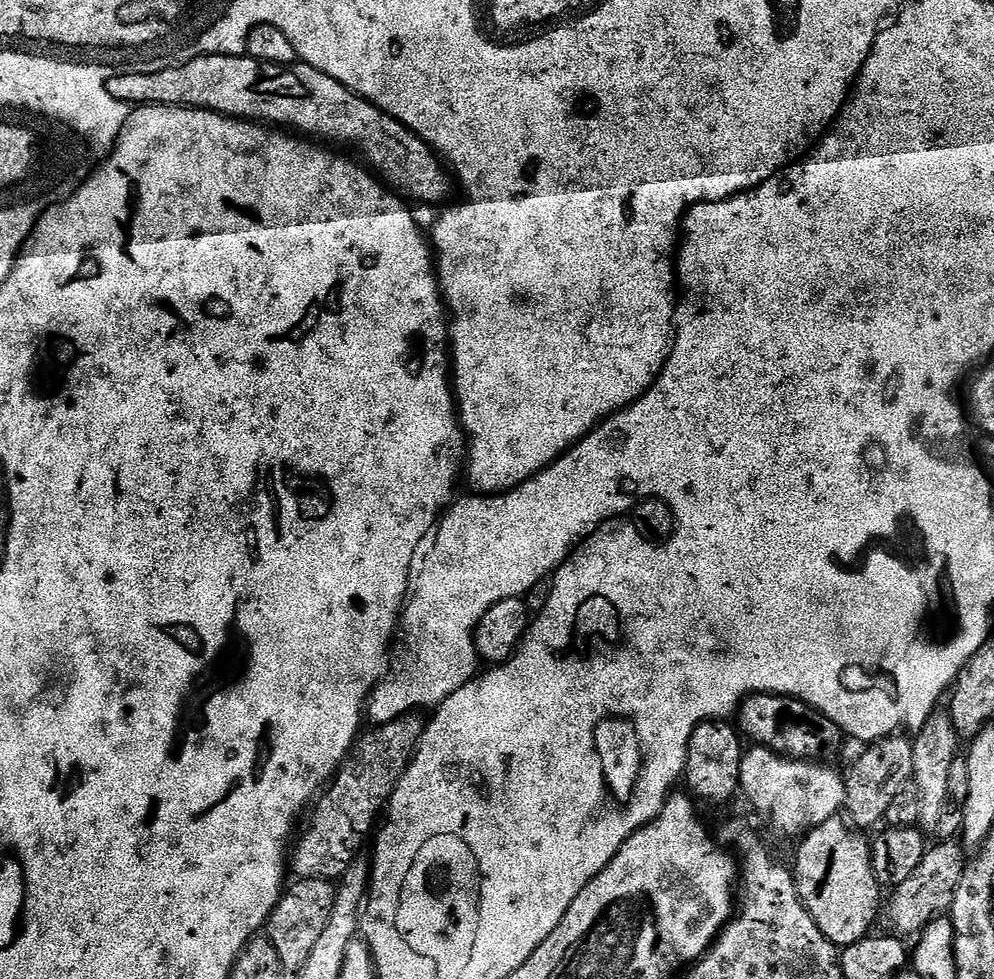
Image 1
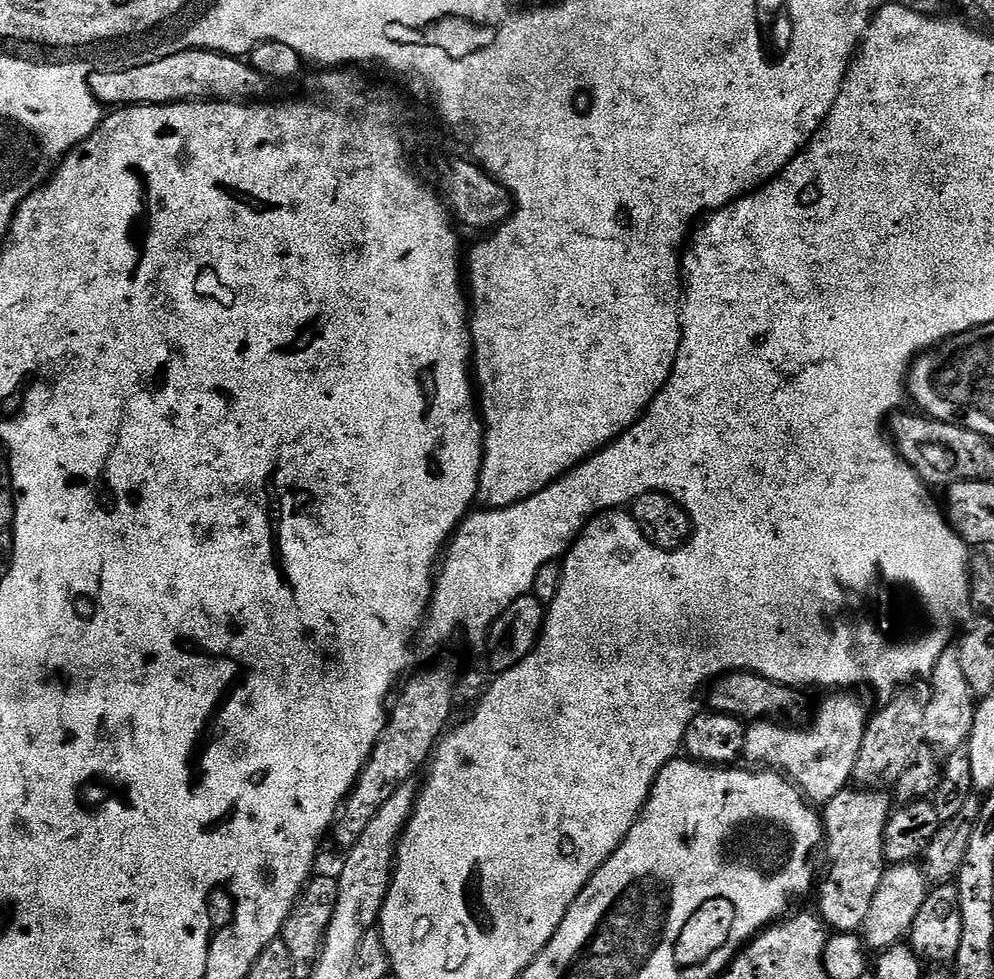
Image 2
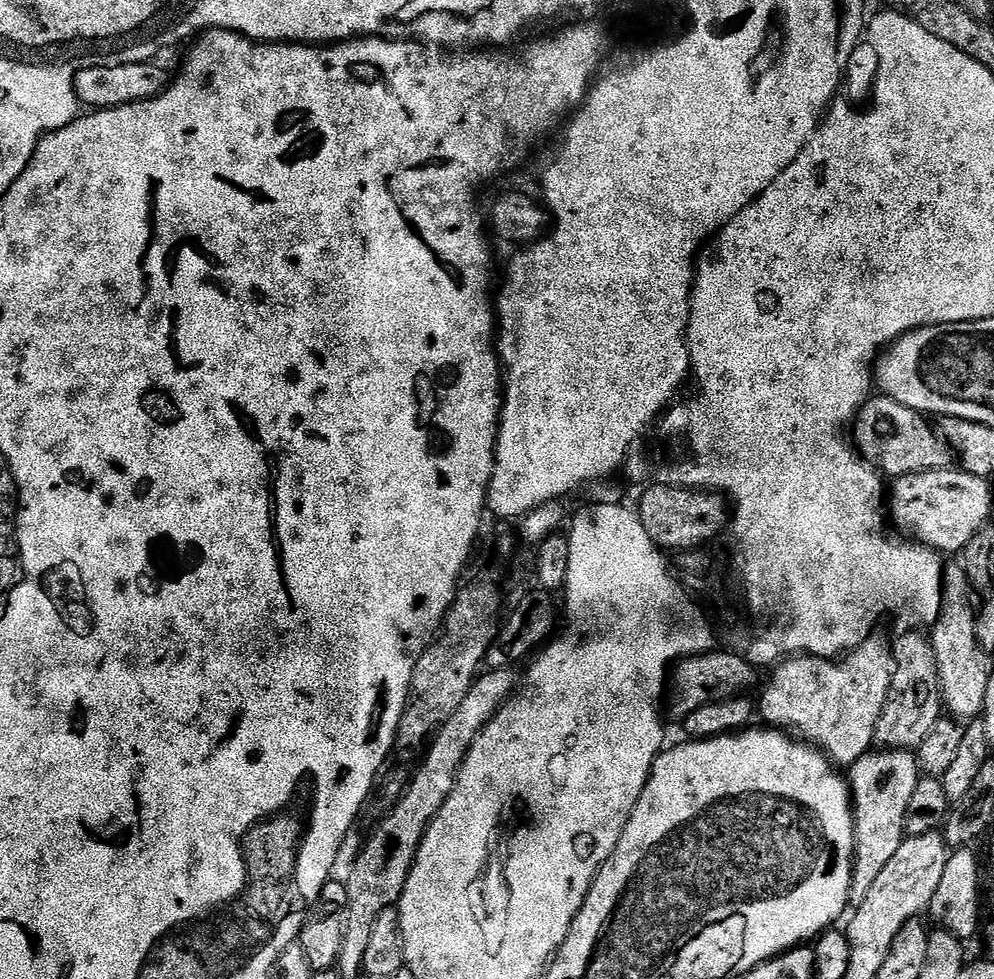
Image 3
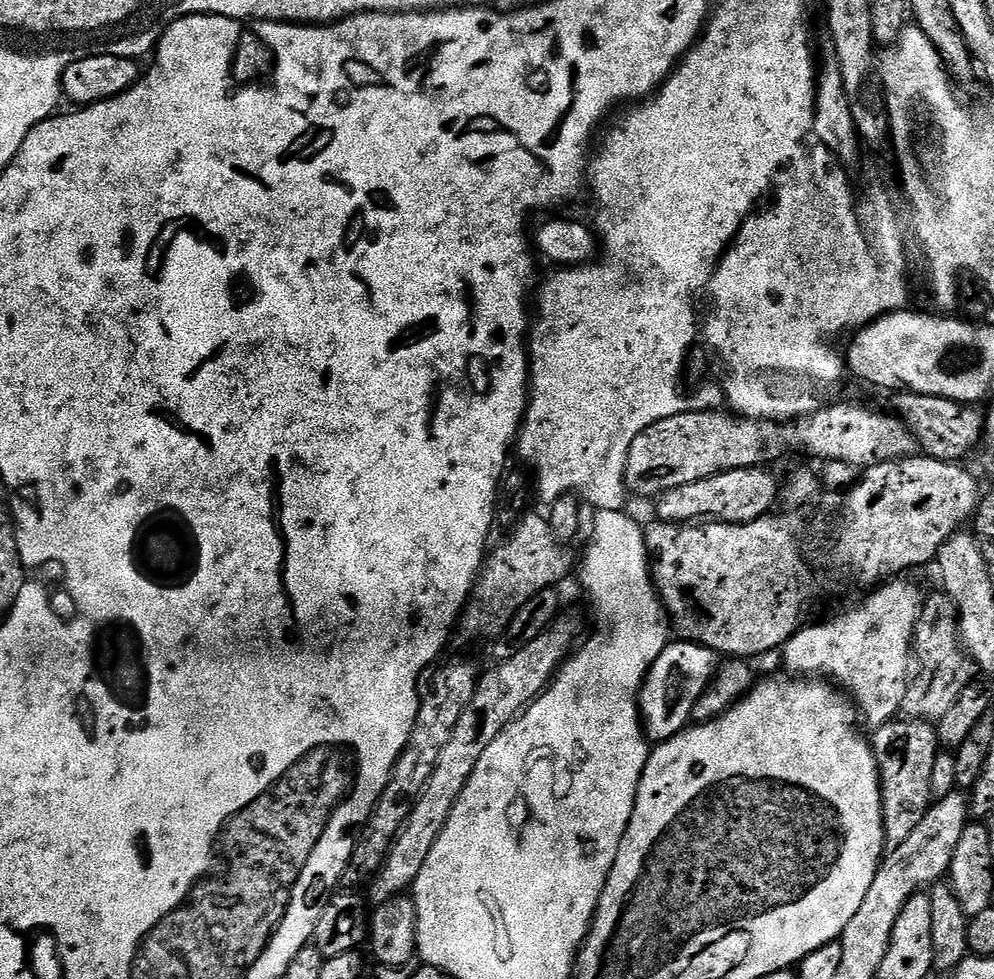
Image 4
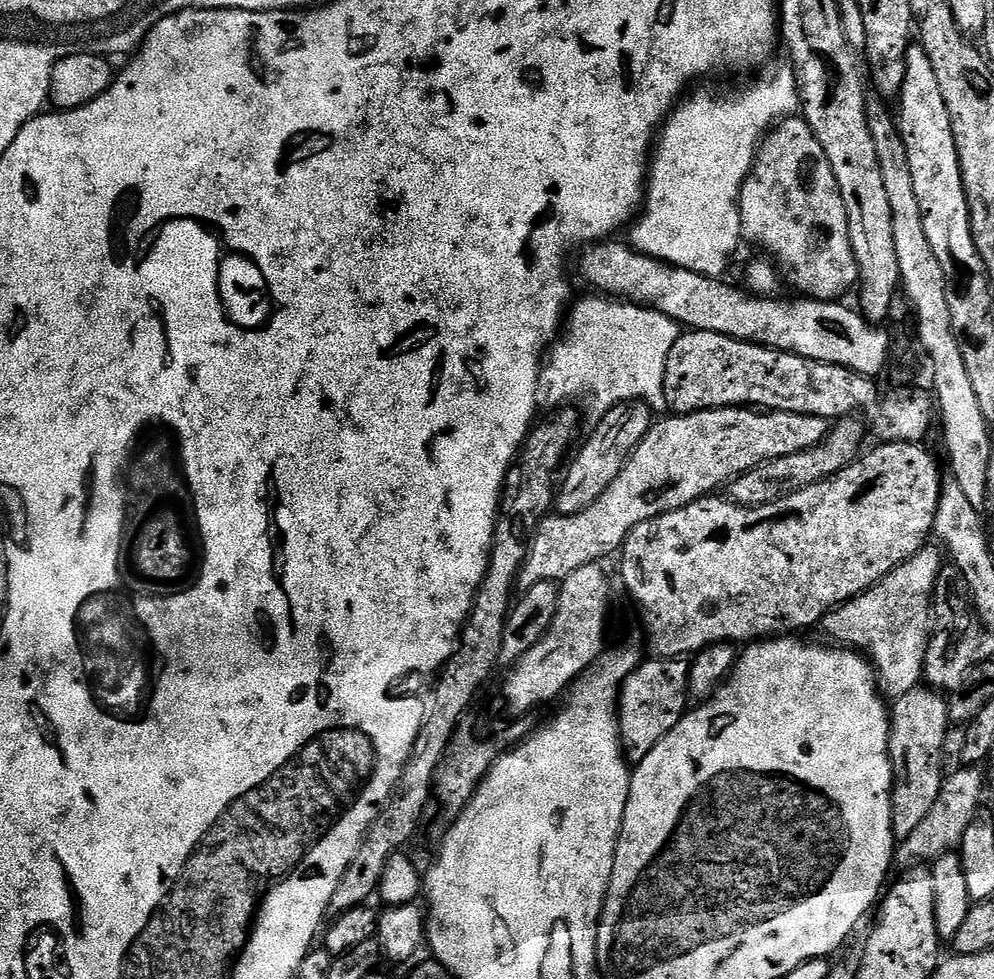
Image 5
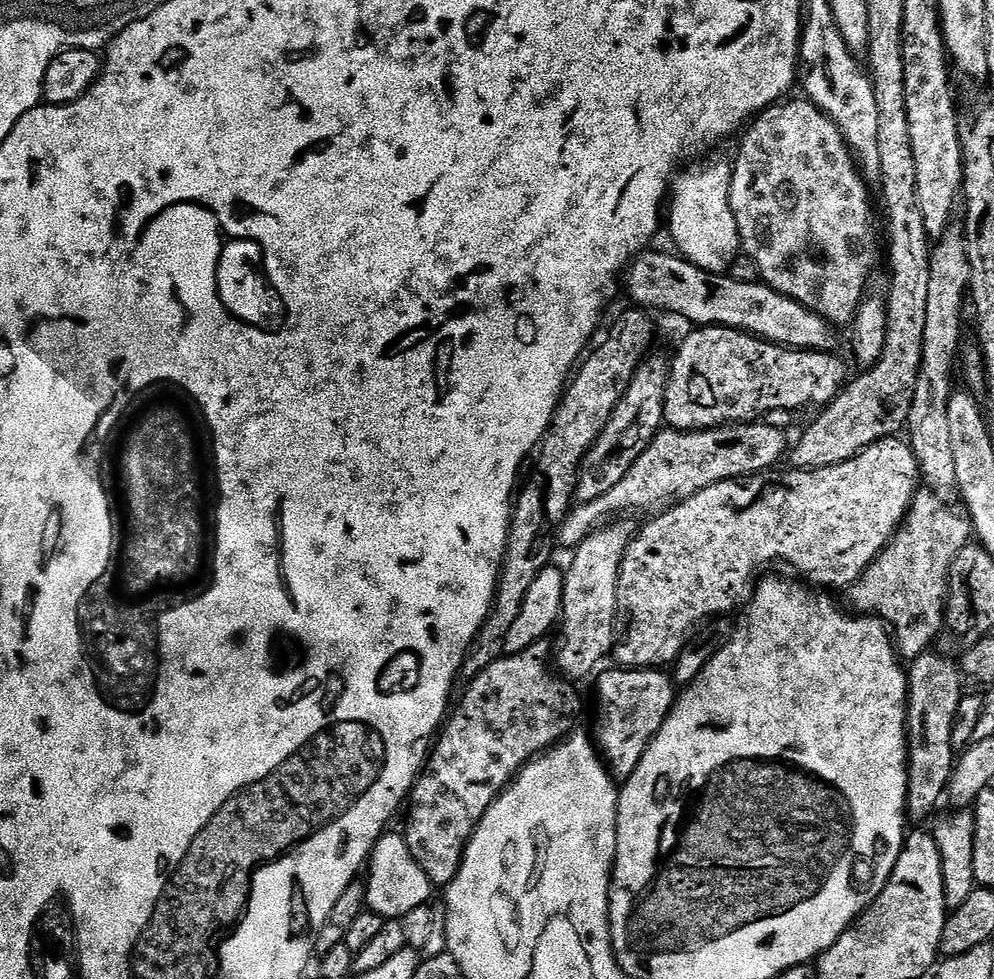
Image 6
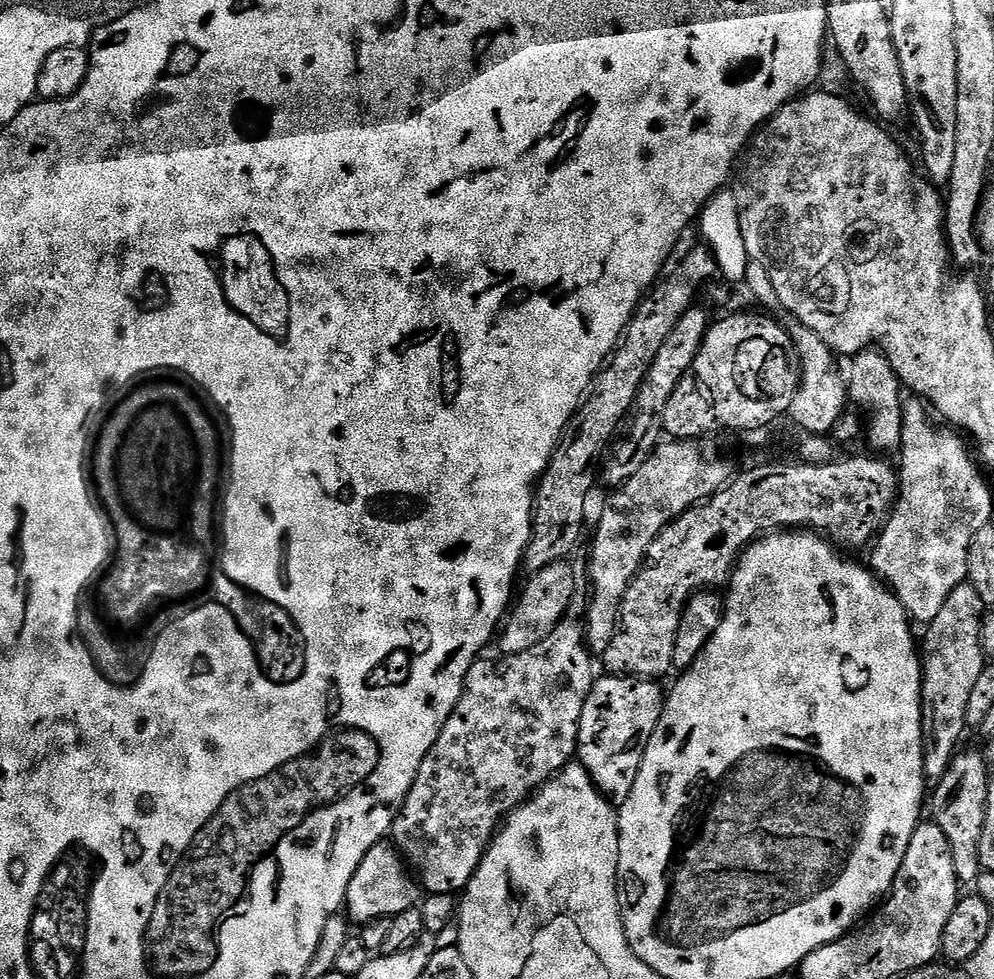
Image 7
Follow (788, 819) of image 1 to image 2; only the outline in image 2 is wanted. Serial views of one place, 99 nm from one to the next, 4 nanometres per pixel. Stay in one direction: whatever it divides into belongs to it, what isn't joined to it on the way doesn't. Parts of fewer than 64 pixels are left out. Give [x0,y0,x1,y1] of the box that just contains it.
[743,694,870,806]

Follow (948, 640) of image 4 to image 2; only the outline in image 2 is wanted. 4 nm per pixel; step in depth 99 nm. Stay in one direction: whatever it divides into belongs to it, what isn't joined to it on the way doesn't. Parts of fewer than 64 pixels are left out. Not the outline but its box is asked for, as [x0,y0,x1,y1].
[852,694,925,790]

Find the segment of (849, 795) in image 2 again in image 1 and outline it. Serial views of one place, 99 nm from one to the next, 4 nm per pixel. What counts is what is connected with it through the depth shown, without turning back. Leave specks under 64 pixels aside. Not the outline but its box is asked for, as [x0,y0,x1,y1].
[794,818,882,949]

